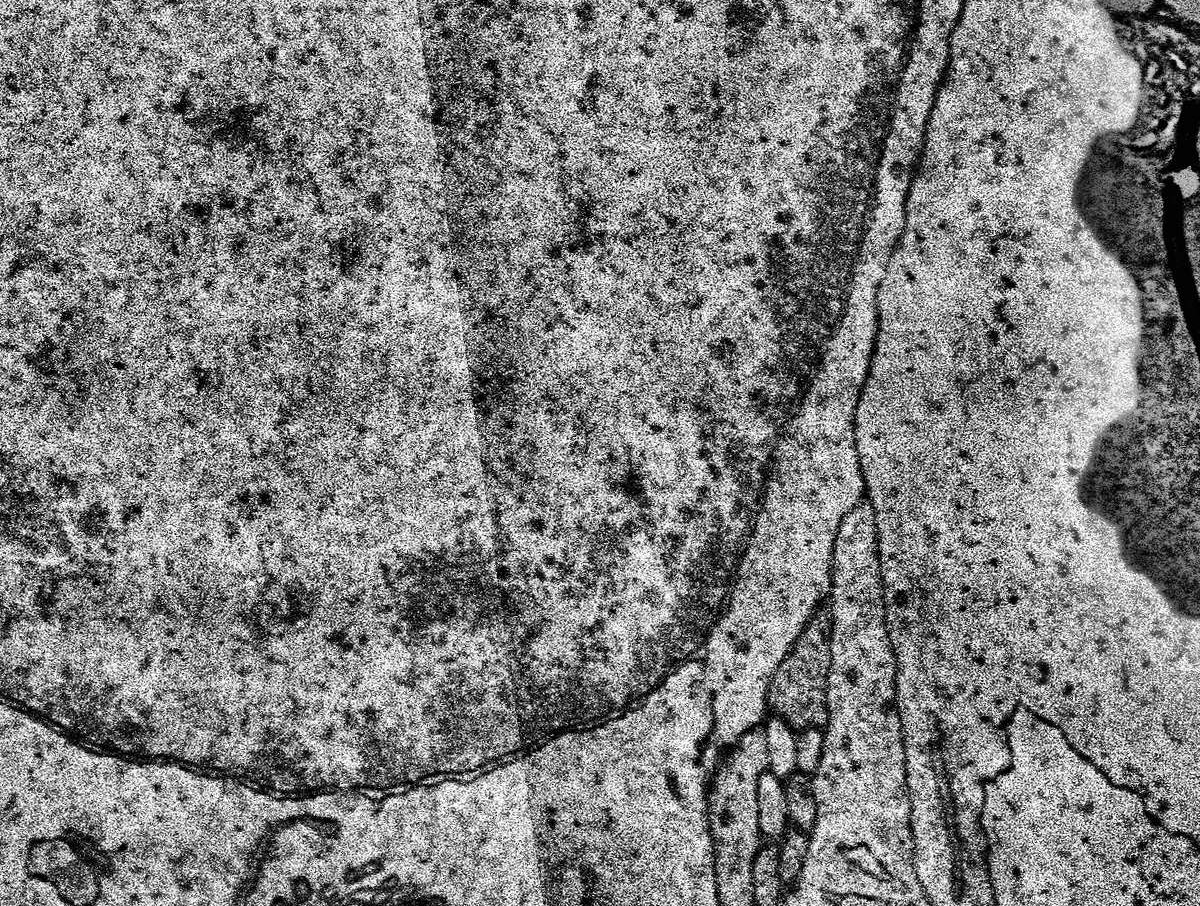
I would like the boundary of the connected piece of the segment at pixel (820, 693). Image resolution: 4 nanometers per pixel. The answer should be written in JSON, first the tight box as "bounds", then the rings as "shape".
{"bounds":[769,610,832,734],"shape":[[[821,610],[808,623],[808,628],[802,634],[802,638],[798,638],[794,650],[786,658],[786,662],[782,662],[782,666],[778,666],[778,670],[770,682],[769,709],[800,734],[812,729],[827,729],[828,720],[830,721],[828,675],[832,665],[831,635],[831,611]]]}

